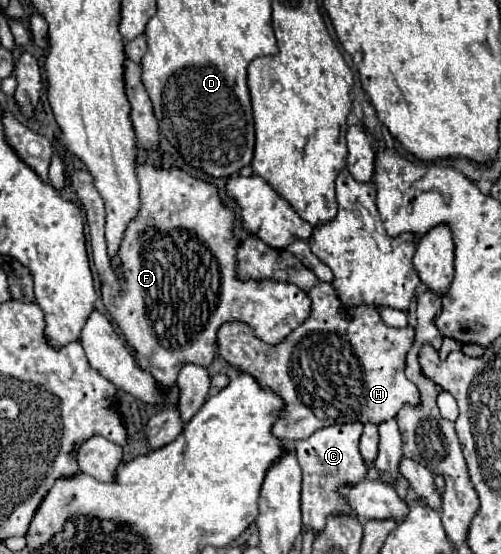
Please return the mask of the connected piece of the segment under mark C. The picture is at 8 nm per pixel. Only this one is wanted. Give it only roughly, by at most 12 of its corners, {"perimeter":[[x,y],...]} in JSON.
{"perimeter":[[362,423],[296,441],[302,533],[352,515],[338,485],[366,479]]}

